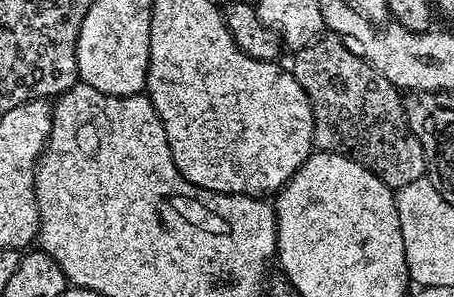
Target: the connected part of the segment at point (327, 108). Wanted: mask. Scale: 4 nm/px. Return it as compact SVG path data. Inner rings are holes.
M319 36L293 55L294 78L304 88L314 117L314 146L323 154L350 156L368 172L375 174L384 185L397 188L412 184L426 174L426 157L420 140L412 132L406 115L406 103L397 86L394 86L372 64L352 56L337 36Z

